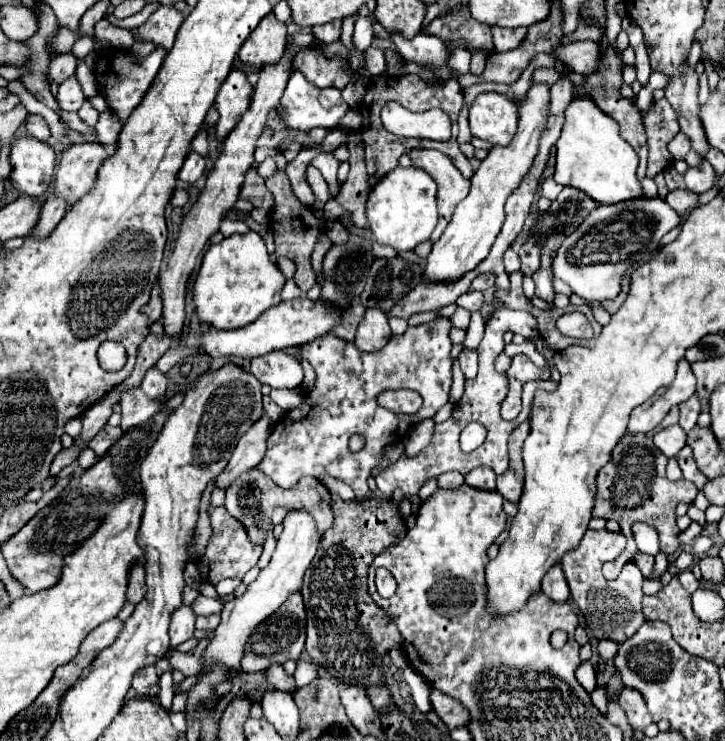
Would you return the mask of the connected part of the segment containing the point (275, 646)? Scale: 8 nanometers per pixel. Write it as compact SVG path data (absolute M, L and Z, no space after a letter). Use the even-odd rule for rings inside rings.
M294 591L294 595L290 595L290 599L286 599L286 603L282 603L282 607L270 619L266 619L266 623L262 623L258 631L254 631L254 635L250 635L250 643L240 667L242 671L264 671L272 663L282 665L288 659L296 661L304 651L304 641L306 641L306 611L304 611L300 591Z

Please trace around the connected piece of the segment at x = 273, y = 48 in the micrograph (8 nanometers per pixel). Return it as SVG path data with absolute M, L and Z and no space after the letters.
M274 13L266 15L260 25L250 33L250 39L242 45L238 59L250 67L264 67L278 63L288 43L286 25L276 21Z

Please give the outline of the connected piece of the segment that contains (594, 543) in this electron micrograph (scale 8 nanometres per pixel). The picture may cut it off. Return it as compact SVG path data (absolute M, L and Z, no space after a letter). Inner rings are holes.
M588 529L586 535L582 537L582 543L574 549L574 551L568 551L564 557L562 557L562 569L564 569L564 575L566 575L566 581L570 585L570 593L572 593L572 599L576 601L576 605L580 607L580 611L584 613L584 619L586 619L586 625L588 629L596 635L596 639L612 639L616 643L624 643L628 637L632 637L640 625L646 621L642 617L642 573L640 569L634 565L634 563L626 563L626 567L622 569L622 573L614 579L614 581L606 581L604 575L602 575L602 565L606 561L612 561L616 559L626 547L626 537L622 533L612 533L608 529L602 529L602 531L592 531Z

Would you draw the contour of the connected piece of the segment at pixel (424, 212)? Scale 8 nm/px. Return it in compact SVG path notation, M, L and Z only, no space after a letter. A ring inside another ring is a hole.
M396 167L390 171L372 191L366 201L366 217L368 227L372 229L374 241L382 245L394 247L400 251L414 251L414 247L422 241L428 241L436 223L436 183L434 179L418 167Z

